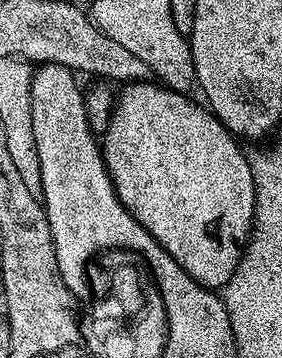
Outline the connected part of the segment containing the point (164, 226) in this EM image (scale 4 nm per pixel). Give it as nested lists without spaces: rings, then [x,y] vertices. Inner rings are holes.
[[[129,82],[122,87],[123,91],[118,91],[115,99],[115,105],[109,111],[109,117],[106,119],[107,131],[101,134],[101,149],[103,152],[103,163],[111,171],[111,183],[113,188],[119,194],[121,204],[145,228],[149,234],[189,274],[195,281],[209,290],[218,291],[227,285],[229,279],[236,267],[239,266],[241,251],[251,232],[251,221],[255,219],[255,185],[253,184],[253,172],[249,163],[248,155],[243,154],[240,143],[234,134],[231,134],[223,125],[216,120],[210,109],[198,106],[195,102],[187,99],[186,93],[178,90],[169,90],[162,84],[151,82]]]

